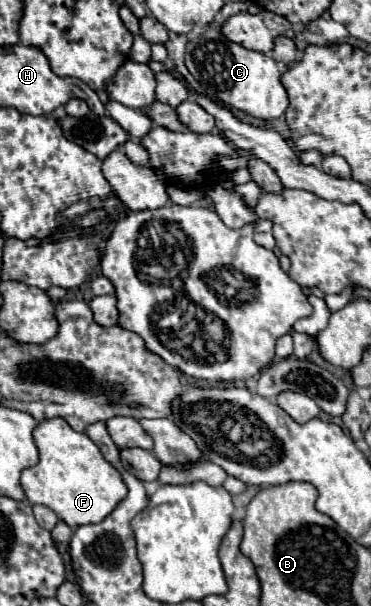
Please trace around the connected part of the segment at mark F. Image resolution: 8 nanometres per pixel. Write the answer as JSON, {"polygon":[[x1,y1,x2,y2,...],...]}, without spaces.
{"polygon":[[63,418,43,420,33,430,39,464,23,470,21,488,31,504,51,508,71,528,101,522,125,496,121,474,103,458,97,444,83,432,75,432]]}

